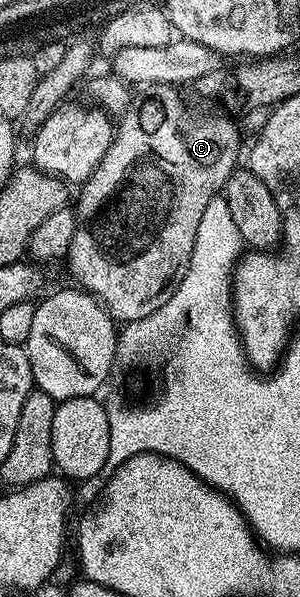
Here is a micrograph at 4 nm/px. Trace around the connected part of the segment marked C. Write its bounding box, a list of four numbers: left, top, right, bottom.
[65,85,240,323]

